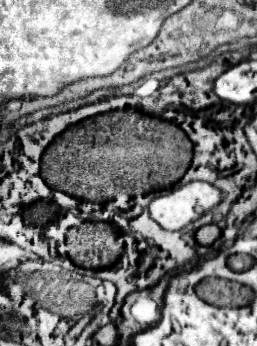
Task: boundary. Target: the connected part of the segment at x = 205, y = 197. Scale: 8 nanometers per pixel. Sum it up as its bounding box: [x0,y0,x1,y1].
[148,182,222,230]

